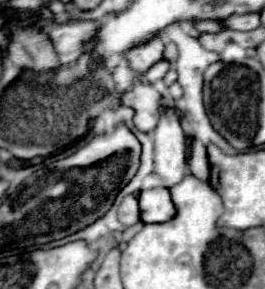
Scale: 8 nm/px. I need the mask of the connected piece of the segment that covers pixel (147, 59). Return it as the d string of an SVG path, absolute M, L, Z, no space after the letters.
M161 36L153 38L153 42L149 42L149 46L137 46L137 50L129 50L129 54L125 54L131 70L135 70L137 74L145 74L155 62L159 62L163 58L163 40Z

